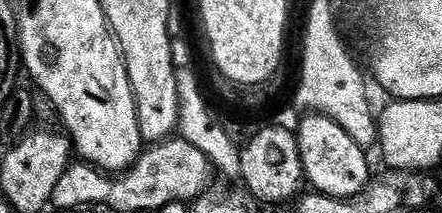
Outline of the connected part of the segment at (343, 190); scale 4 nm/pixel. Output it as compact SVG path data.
M306 115L296 126L299 155L303 163L305 180L313 192L324 197L357 197L365 194L372 180L367 150L357 145L339 123L324 116Z

